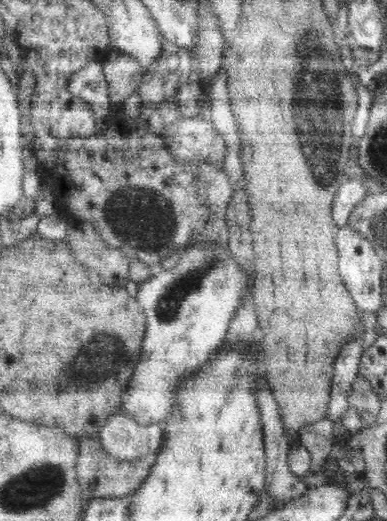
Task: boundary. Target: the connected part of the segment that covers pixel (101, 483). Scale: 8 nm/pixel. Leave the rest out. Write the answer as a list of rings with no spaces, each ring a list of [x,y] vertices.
[[[97,435],[85,436],[79,441],[81,444],[78,444],[76,473],[85,501],[89,501],[91,498],[126,498],[129,494],[133,494],[137,488],[141,488],[143,480],[147,478],[153,462],[155,462],[153,454],[147,454],[145,458],[133,460],[133,462],[117,460],[103,448]]]

